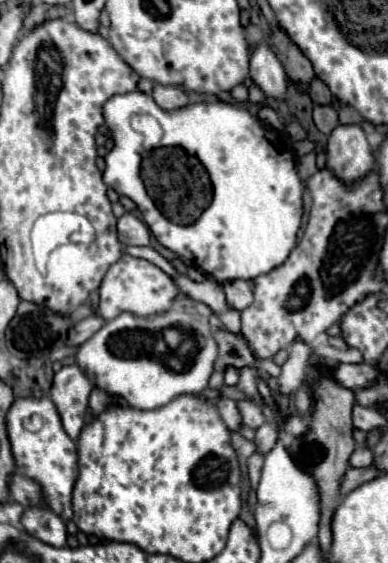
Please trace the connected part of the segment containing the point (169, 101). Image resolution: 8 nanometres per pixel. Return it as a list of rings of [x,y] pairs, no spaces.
[[[153,83],[153,91],[151,97],[155,99],[155,103],[165,109],[165,111],[173,111],[179,107],[185,107],[189,103],[185,91],[181,87],[173,87],[173,85],[159,85]]]

